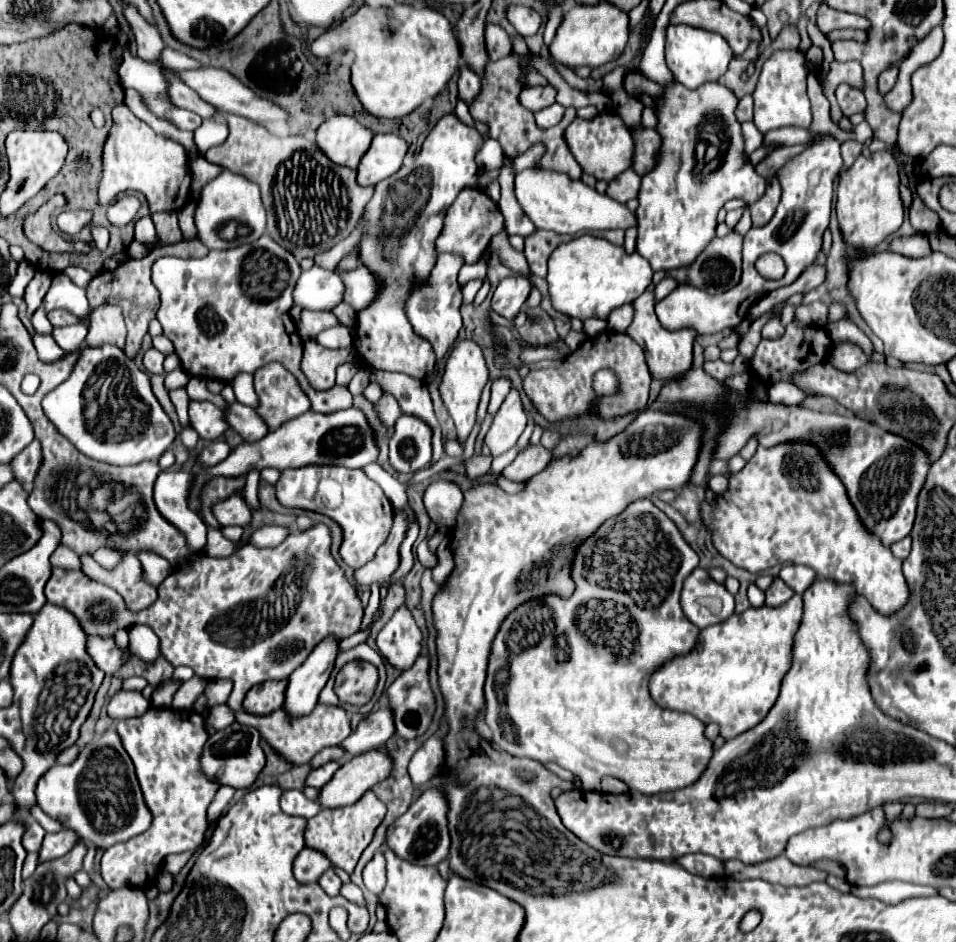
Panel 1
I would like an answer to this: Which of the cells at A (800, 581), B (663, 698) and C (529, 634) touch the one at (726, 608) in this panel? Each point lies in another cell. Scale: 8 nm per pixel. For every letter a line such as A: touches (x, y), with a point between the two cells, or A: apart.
A: apart
B: touches (718, 623)
C: touches (681, 605)

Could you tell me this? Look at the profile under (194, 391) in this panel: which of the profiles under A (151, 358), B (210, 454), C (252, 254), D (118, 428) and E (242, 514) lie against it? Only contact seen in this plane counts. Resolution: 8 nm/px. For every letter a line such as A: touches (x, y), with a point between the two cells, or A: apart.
A: apart
B: apart
C: touches (199, 376)
D: apart
E: apart

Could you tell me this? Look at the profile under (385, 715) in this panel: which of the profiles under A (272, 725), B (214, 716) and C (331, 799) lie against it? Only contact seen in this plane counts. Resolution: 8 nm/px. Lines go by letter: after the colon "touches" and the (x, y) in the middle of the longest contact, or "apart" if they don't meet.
A: touches (346, 738)
B: apart
C: touches (365, 751)

